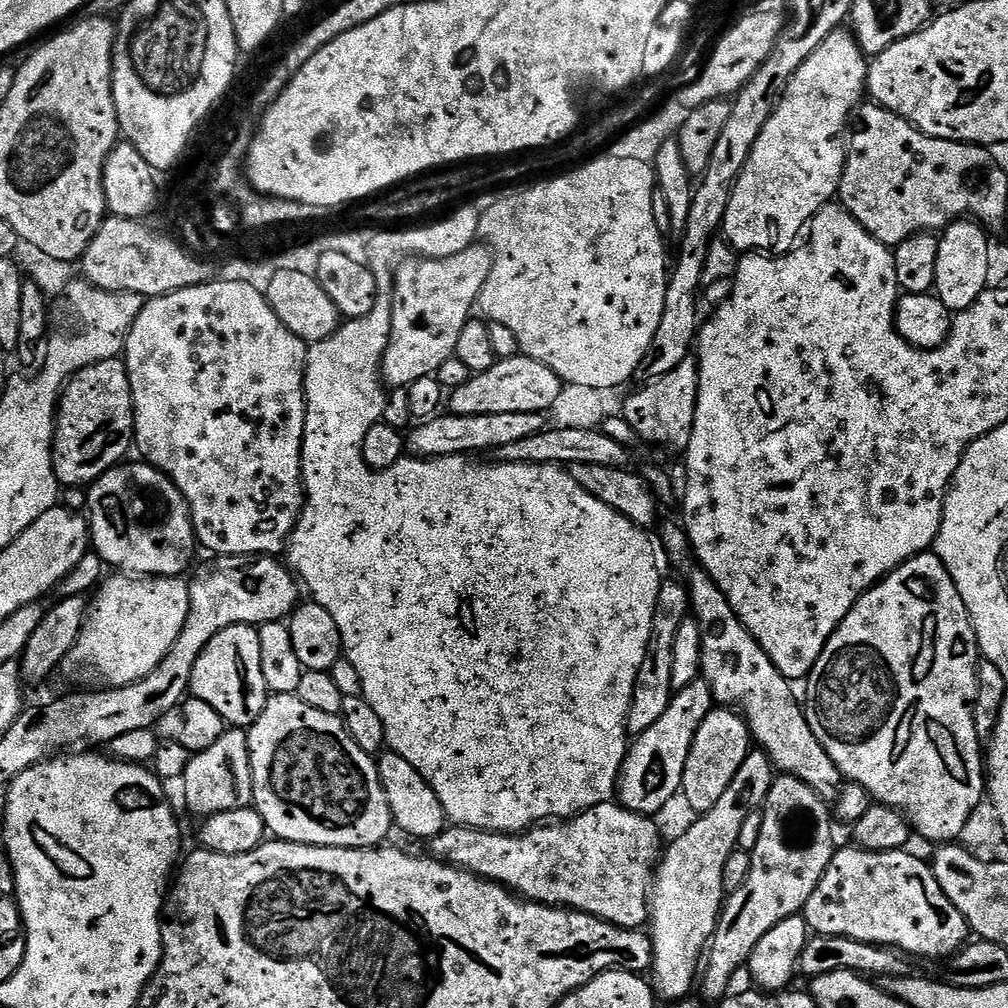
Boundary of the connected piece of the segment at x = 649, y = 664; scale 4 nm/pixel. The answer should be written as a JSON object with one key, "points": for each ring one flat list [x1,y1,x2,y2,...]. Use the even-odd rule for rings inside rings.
{"points":[[665,579,658,590,658,606,654,606,654,626,652,637,646,650,646,658,642,658,642,670,638,670,638,678,634,682,634,694,630,702,628,715,628,731,633,737,641,736,662,714,666,714,666,706,672,701,672,667,674,666,674,634,678,634,678,626,689,619,688,586,683,579]]}

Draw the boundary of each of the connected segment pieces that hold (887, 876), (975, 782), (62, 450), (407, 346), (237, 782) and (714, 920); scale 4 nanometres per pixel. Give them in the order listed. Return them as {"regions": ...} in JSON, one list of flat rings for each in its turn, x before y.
{"regions":[[[859,846,851,847,837,847,826,874,806,902,802,915,815,935,854,938,897,948,912,958,925,956,937,961,964,947,970,936,966,918,938,886,927,859,919,860,908,850,867,852]],[[929,554,924,560,916,557,916,564,909,560,898,570,894,570,892,580,884,584,884,588,876,588,852,616,848,616,848,624,836,631,834,638,823,652,820,668,812,668,812,675,807,677,808,701,803,701,804,716,808,719,810,730,814,730,814,738,834,758,834,766,838,766,841,777,845,781,862,786,868,791,871,799,878,804,885,804,904,813,912,831,917,837,929,840,932,846,939,846,961,839,963,828,976,807,986,796,986,760,982,755,982,741,974,726,974,702,978,694,978,668,982,659,980,643,972,625,970,614,962,602,962,594,954,586,944,563,935,554]],[[123,359,103,360,86,366,65,383,56,409,56,433,52,435,54,474,61,485,91,485,125,459,134,444,136,419,128,365]],[[477,242,446,258,404,258,395,265,390,293,392,333,384,361,380,364,383,383,389,389,407,389,409,384,418,382,418,378,435,376,442,362,455,356,462,326,466,326,473,315,486,286,486,278,490,278,492,258,491,251]],[[229,727,210,746,210,750,195,753,189,759,184,779,184,800,192,812,197,812,200,818,218,814,222,810,246,808,253,803,252,799,252,767,248,753,248,734,245,729]],[[759,750,749,751,746,762,742,762,742,766,738,770,738,774,734,778,734,782,730,782,730,790,726,790,726,794,722,794,722,798,718,798,718,803,710,809,709,812,703,813,696,821,673,842,672,845,667,845,666,851,663,853,662,859,658,864,658,871,654,877,654,895,650,905,650,935,652,938,652,967,650,969,651,979,654,981,655,991,658,993,661,1001,669,1000,675,1002,685,999,689,995,688,992,692,988,692,983,697,983,698,972,696,976,696,967,701,967,702,957,705,955,706,949,709,947,712,935,716,932,716,925,720,922,720,914,726,903,726,893,722,886,722,870,726,866,726,858,730,858,732,852,737,851,738,848,738,834,742,834,742,825,745,824,746,818,750,818,750,814,757,811,763,805,765,798,768,796,768,791,774,779,774,765,768,759,766,753]]]}

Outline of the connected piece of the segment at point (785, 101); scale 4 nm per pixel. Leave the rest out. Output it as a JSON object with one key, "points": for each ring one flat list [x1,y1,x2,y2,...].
{"points":[[841,26,824,39,822,46,818,46,818,50,814,50,814,54,810,54,810,58,806,58,798,70,794,70,794,78,790,78,776,109,772,111,772,117,766,126,762,126,762,134,758,134,758,142,754,142,754,150,750,150,750,158,732,187,722,236,737,253,791,252,797,247,802,233,811,225,818,210,833,203,840,190,840,179,844,176,846,133,850,128,850,117,866,96,868,66,869,61,858,46,855,35,847,27]]}

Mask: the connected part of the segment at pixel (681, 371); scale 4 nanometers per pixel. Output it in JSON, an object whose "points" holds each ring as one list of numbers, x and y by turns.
{"points":[[689,358,674,366,670,374,662,374,657,380,647,381,632,397,628,396,623,401,622,415,626,422,630,422,641,441,683,453,690,442,697,398,698,366,695,359]]}

